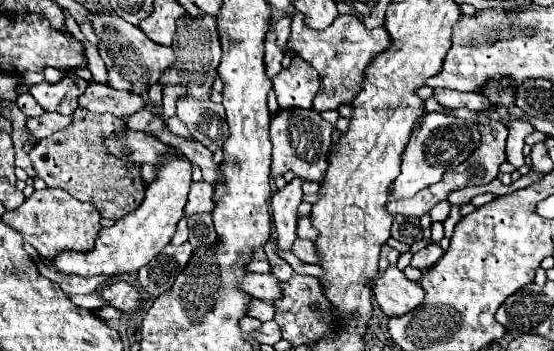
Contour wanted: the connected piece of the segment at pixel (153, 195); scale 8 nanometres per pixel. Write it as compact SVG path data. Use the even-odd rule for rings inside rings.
M172 160L164 166L158 166L156 180L148 186L144 202L132 214L116 220L114 226L102 228L96 246L90 252L60 252L56 258L40 258L38 262L62 272L62 274L76 274L76 276L106 276L106 278L120 278L122 274L138 272L146 266L164 246L170 244L174 236L178 220L184 216L186 196L192 182L192 164L188 160Z

